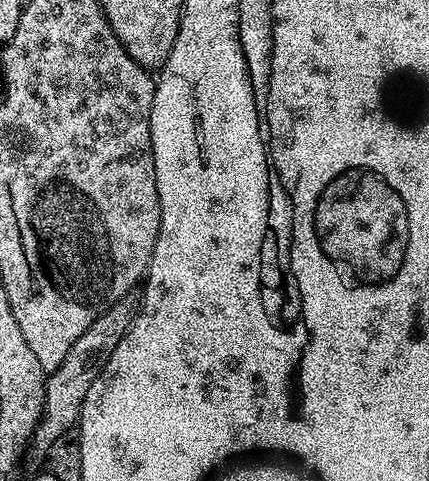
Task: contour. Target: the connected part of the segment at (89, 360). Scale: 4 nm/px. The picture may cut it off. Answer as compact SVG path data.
M135 292L126 294L122 300L109 307L101 317L94 319L94 323L90 323L90 327L86 327L86 331L82 331L78 339L74 339L74 347L70 347L66 359L62 359L62 367L47 374L44 382L44 413L40 416L40 424L32 433L30 448L26 453L26 457L30 460L43 462L50 443L54 443L58 435L73 432L77 428L86 391L90 391L94 379L98 379L114 347L118 347L118 343L131 327L137 308L137 294Z

